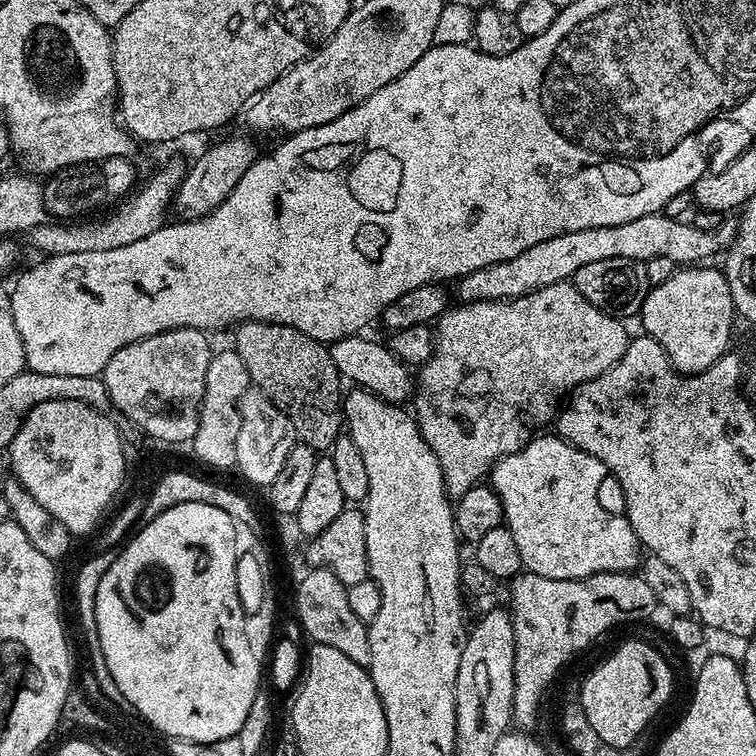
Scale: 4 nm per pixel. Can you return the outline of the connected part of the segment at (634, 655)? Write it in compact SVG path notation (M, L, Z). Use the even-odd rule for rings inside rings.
M628 640L621 648L616 648L588 677L580 688L578 702L594 726L602 742L610 742L615 748L630 748L644 732L644 727L664 708L664 703L672 696L672 668L664 661L664 656L656 648L643 644L640 640Z

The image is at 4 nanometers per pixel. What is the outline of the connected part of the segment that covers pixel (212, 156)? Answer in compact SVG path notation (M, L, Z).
M232 136L229 140L220 140L217 144L212 144L196 161L192 164L192 169L183 175L180 181L180 188L174 197L177 217L180 220L197 220L206 214L210 214L226 198L230 198L230 190L238 186L242 174L250 170L250 166L255 162L258 155L256 144L252 140L247 140L244 136Z

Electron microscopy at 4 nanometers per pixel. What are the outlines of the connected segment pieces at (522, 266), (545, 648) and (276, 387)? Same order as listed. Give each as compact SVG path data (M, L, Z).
M657 214L634 218L634 222L622 222L622 226L594 226L590 230L574 230L546 238L530 250L522 250L518 258L506 258L506 262L494 262L482 270L474 270L461 276L459 299L466 304L479 300L513 300L536 292L542 286L562 284L571 281L576 271L590 262L603 262L606 258L630 258L650 261L654 258L670 258L678 266L692 266L704 262L707 256L727 249L736 236L737 221L721 219L718 230L707 232L698 230L692 223L683 219Z
M527 570L513 576L512 587L512 629L514 630L514 698L512 699L512 718L515 727L520 730L532 730L536 724L536 715L540 712L540 703L544 700L544 691L552 684L552 679L560 672L560 667L571 656L576 656L587 644L592 644L603 632L611 630L615 624L624 624L627 620L636 620L644 616L652 607L657 607L656 592L644 581L643 575L630 572L596 572L584 580L555 580L539 576Z
M257 320L237 323L234 328L235 332L234 351L240 355L242 362L246 362L249 381L286 413L292 423L292 429L296 431L297 437L303 443L317 450L331 449L332 443L341 436L346 421L342 407L342 391L340 392L342 377L334 366L334 358L329 345L319 344L314 338L302 334L302 330Z

